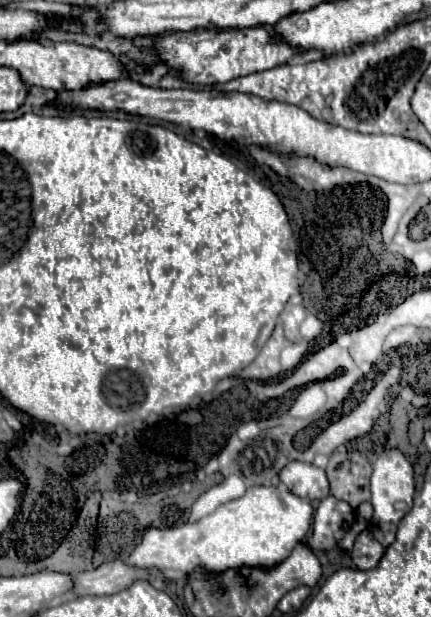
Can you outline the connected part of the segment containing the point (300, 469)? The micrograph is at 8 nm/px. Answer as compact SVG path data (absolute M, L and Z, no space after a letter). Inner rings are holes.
M290 462L280 472L282 484L296 496L308 500L322 500L330 494L328 476L322 468L306 462Z

